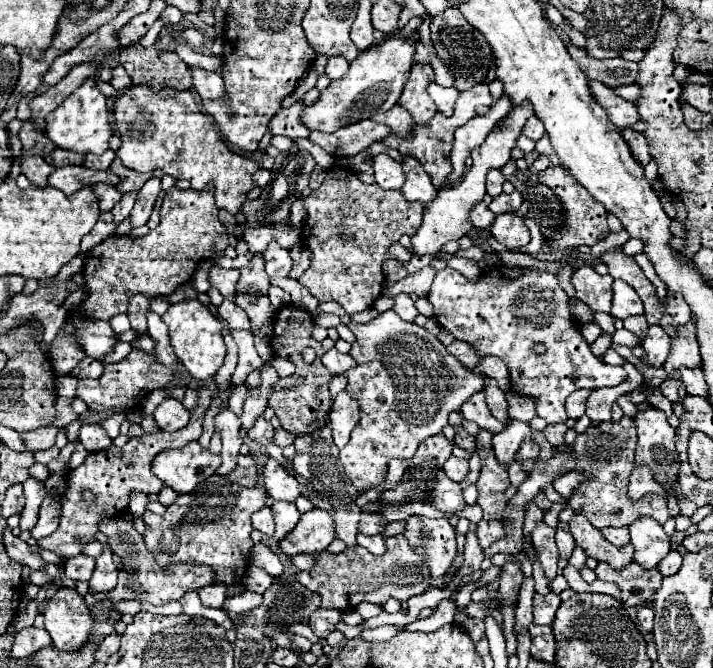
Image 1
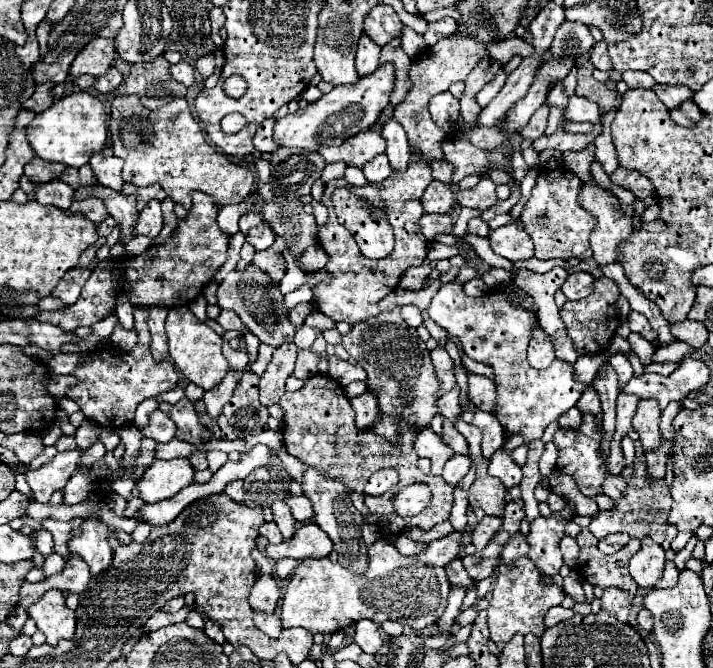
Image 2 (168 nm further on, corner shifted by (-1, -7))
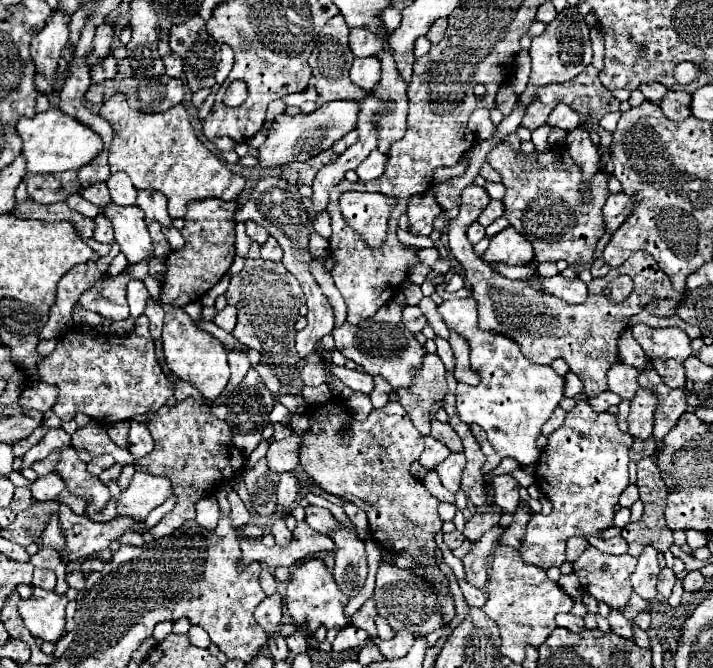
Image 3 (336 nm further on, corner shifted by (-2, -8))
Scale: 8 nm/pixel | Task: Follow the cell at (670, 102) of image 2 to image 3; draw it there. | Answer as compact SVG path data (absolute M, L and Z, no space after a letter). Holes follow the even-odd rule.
M652 81L652 83L642 83L638 89L640 89L640 91L644 93L644 97L646 97L648 101L652 101L652 103L660 103L660 99L662 99L664 93L666 93L666 87L660 85L660 83L656 83L656 81Z

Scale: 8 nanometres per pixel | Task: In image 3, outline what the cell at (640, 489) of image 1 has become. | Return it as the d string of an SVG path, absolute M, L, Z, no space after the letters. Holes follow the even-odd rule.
M652 365L644 373L640 373L638 383L640 387L650 389L658 399L658 405L654 411L654 437L662 445L664 435L676 425L680 415L686 411L686 395L674 389L668 389L660 381L660 375L652 369Z

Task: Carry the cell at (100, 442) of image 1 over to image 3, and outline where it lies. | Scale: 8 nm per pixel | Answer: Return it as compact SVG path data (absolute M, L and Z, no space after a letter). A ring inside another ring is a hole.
M48 473L44 477L38 477L30 485L30 489L32 489L32 499L36 499L36 501L50 501L50 499L56 499L62 489L66 489L66 483L56 473Z

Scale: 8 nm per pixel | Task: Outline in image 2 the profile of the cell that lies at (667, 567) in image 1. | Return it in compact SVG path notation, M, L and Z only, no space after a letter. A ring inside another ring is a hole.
M665 562L665 570L663 570L663 576L661 580L655 584L657 588L673 588L677 584L677 578L679 578L679 570L675 566L675 562Z

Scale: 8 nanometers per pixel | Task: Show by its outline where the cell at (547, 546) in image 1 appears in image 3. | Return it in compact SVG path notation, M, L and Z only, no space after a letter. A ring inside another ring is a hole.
M580 399L566 411L564 425L548 435L548 445L534 465L538 487L552 503L552 513L548 517L532 515L518 549L526 565L536 565L544 571L560 567L566 559L566 539L574 535L600 537L604 529L614 527L614 505L628 487L628 451L632 441L632 435L618 429L616 415L594 413L588 407L588 399Z

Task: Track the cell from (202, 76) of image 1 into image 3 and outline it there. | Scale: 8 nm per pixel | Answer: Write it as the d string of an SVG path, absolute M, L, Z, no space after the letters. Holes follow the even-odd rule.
M168 53L162 57L164 67L166 67L166 75L170 77L180 77L182 75L182 59L176 53Z

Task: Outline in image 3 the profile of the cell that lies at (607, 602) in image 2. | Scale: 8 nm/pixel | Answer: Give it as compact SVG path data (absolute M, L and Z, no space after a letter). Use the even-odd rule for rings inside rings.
M610 611L608 621L610 621L610 627L612 627L612 631L614 631L616 635L620 635L620 637L624 637L624 639L628 639L628 641L634 641L632 625L630 625L630 621L628 621L624 615L620 615L620 613L616 613L616 611Z

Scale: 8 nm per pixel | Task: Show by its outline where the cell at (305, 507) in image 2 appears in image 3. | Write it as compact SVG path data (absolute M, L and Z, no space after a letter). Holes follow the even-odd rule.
M316 505L306 507L306 523L314 531L326 533L326 535L332 533L332 531L336 531L336 527L340 527L328 509L322 509L322 507L316 507Z

